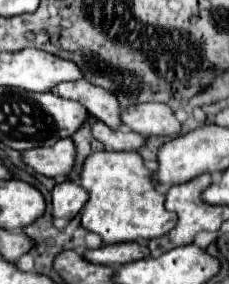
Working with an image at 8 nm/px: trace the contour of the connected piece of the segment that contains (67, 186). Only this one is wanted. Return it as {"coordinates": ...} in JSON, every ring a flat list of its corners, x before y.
{"coordinates":[[64,180,62,184,54,186,52,214,54,214,54,218,72,220,82,210,86,200,88,200,88,192,80,184,76,184,72,180]]}

